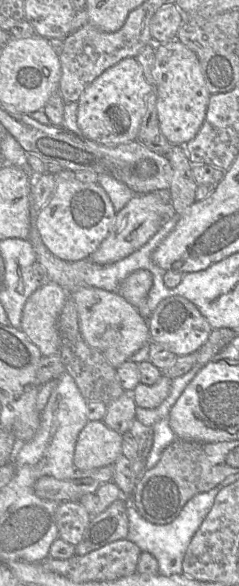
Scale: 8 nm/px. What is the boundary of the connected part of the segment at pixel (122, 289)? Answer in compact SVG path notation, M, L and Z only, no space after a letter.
M139 269L120 283L116 293L135 307L144 318L148 319L150 316L148 316L146 302L152 283L152 274L147 270Z

